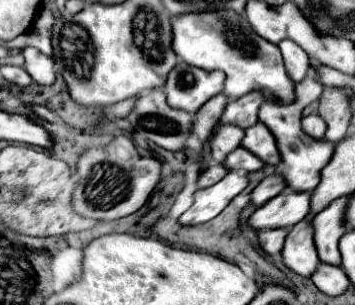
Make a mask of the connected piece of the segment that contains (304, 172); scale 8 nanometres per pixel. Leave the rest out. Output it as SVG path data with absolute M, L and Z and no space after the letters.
M306 77L302 83L298 83L294 87L294 101L292 103L264 101L260 107L260 121L276 135L280 155L282 155L282 163L276 173L280 173L286 179L286 185L294 191L314 191L316 185L320 183L320 171L324 169L324 165L328 165L328 161L334 153L334 145L330 141L312 139L310 135L304 133L302 123L300 123L304 107L308 107L312 101L318 101L318 97L322 95L322 89L324 87L314 77Z

